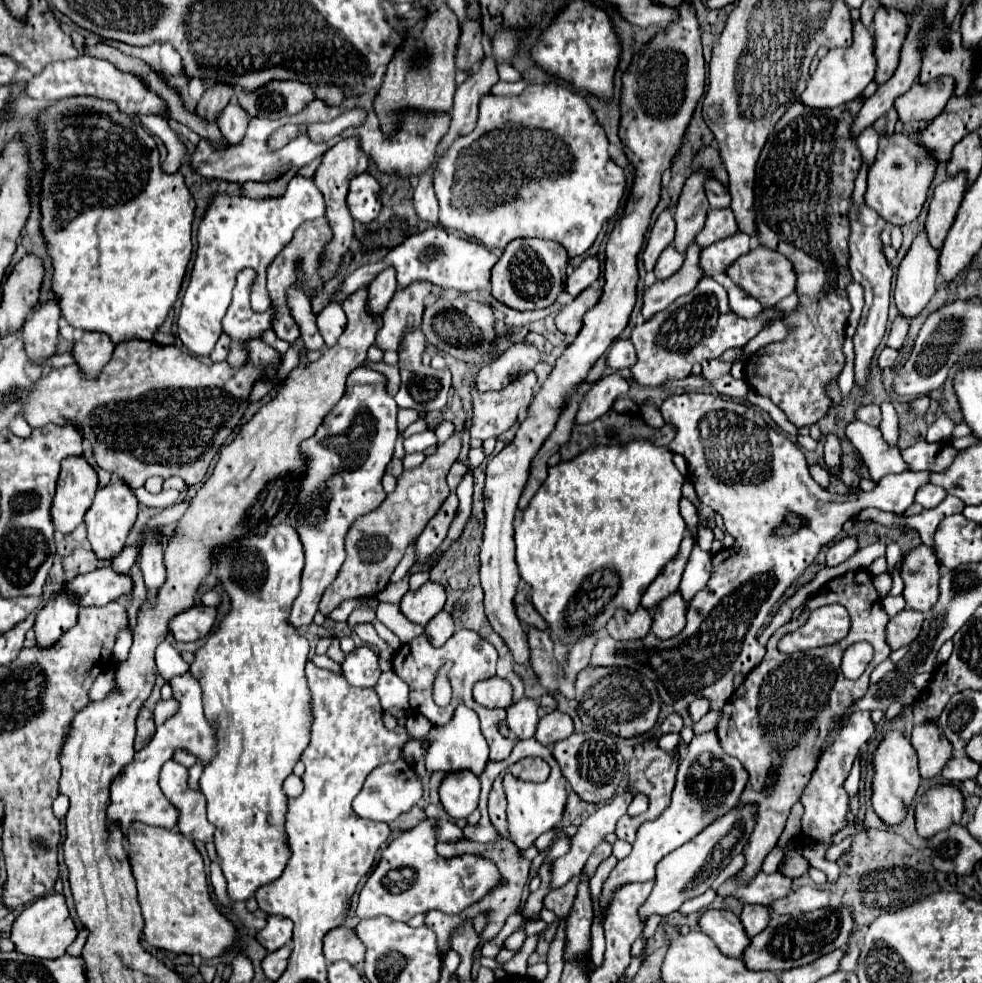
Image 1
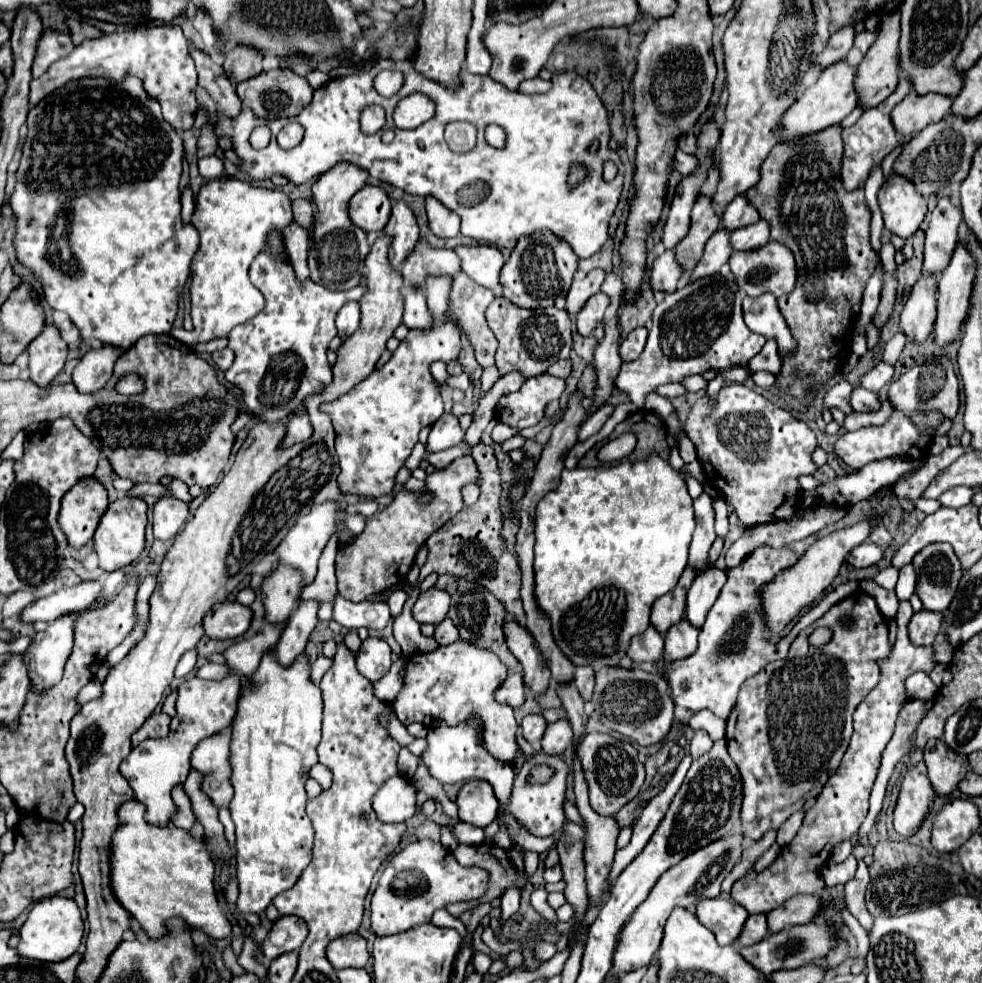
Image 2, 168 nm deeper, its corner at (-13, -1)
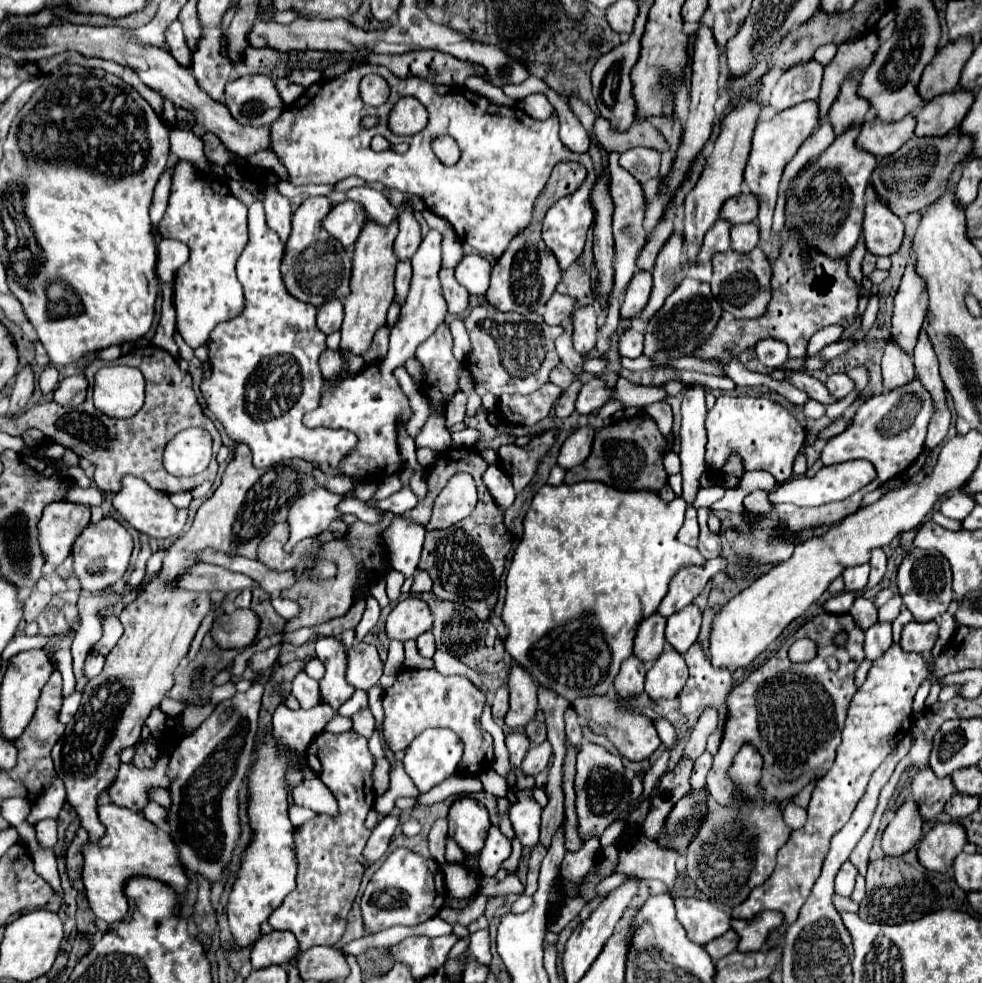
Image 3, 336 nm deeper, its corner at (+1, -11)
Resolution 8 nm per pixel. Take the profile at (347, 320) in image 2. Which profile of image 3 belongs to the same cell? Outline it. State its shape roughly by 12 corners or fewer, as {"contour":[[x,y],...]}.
{"contour":[[325,301],[317,311],[317,327],[329,335],[339,331],[343,303]]}

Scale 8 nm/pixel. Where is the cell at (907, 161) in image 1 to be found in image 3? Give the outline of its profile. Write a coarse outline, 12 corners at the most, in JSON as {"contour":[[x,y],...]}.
{"contour":[[883,201],[867,203],[863,241],[873,255],[901,247],[903,221]]}

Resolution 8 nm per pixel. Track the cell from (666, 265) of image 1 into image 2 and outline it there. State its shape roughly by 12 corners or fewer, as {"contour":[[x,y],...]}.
{"contour":[[673,251],[659,255],[649,283],[655,291],[677,289],[683,267]]}

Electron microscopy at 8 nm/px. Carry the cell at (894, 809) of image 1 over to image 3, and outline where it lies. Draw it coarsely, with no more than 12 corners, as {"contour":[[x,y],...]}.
{"contour":[[913,799],[905,801],[883,833],[883,851],[911,851],[923,819]]}

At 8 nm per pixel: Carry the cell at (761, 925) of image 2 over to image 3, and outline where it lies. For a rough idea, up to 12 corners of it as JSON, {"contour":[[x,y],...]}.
{"contour":[[733,929],[709,941],[705,951],[713,961],[733,953],[737,933]]}

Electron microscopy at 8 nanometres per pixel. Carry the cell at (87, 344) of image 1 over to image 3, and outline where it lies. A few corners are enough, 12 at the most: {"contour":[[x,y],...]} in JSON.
{"contour":[[83,375],[67,377],[53,391],[53,401],[67,407],[85,401]]}

